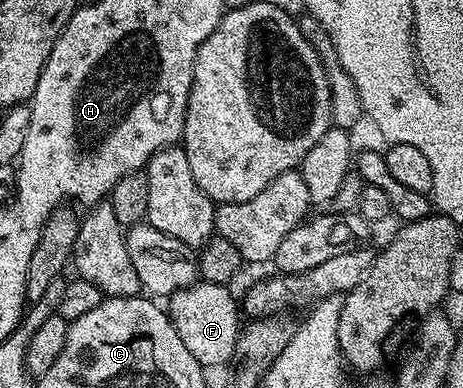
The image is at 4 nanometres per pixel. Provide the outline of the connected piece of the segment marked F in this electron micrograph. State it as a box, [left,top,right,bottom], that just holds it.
[168,279,240,367]

